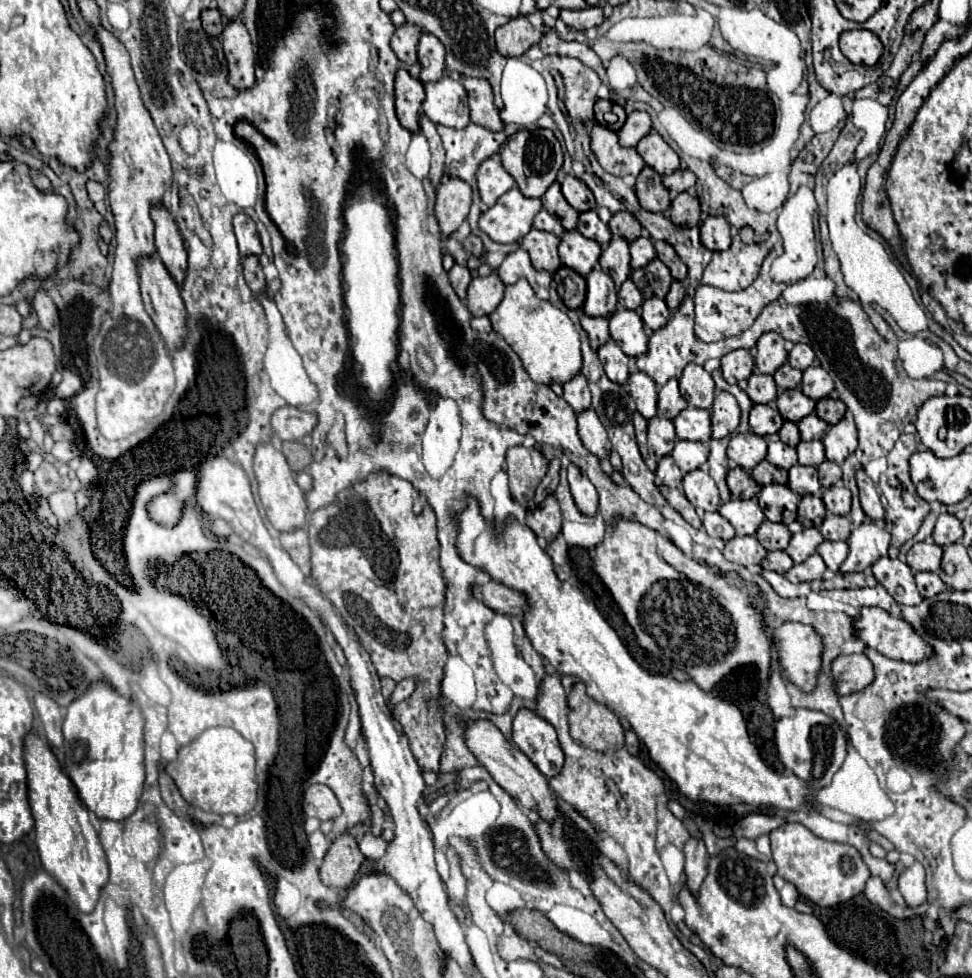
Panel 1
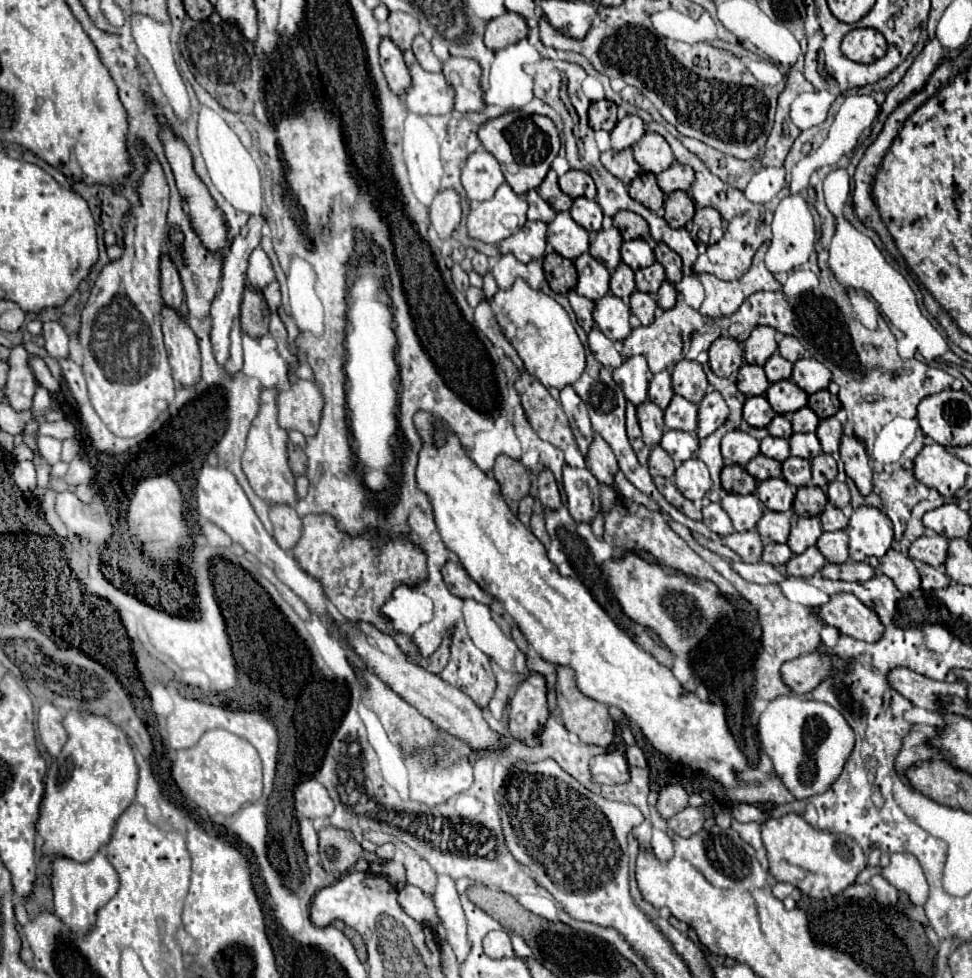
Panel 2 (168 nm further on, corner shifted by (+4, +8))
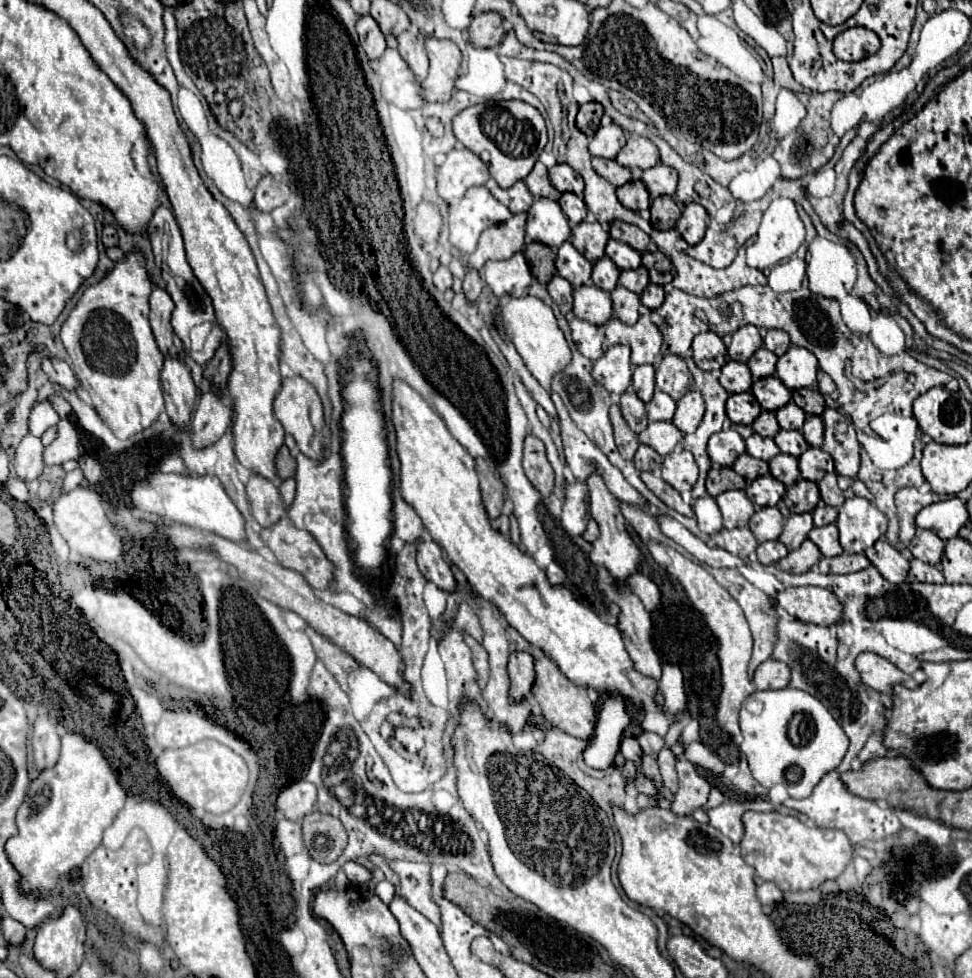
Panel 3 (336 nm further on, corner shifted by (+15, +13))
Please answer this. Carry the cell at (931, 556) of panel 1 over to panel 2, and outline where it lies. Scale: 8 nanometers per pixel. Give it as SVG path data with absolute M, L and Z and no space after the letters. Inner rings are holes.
M928 532L924 536L920 536L912 546L910 546L910 558L918 560L918 562L926 562L934 568L942 566L946 562L948 556L948 538L936 534L936 532Z

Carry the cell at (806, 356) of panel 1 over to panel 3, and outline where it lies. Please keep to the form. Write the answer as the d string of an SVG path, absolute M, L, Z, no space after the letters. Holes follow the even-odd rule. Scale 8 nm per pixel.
M769 329L767 335L765 335L765 339L763 339L763 343L765 343L765 347L767 347L771 353L775 353L777 357L781 357L781 355L791 347L789 335L787 335L785 331L781 331L781 329Z

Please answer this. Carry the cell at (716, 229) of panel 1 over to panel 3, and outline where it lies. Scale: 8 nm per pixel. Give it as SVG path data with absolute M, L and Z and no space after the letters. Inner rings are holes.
M689 203L683 209L683 215L679 219L679 235L689 243L695 245L703 239L705 229L707 229L707 211L703 205Z

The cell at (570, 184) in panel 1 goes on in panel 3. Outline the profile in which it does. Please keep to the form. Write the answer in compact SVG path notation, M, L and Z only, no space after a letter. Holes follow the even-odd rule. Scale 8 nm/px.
M555 165L555 167L551 167L549 169L549 181L561 193L571 191L575 195L583 195L583 189L585 189L583 177L569 165Z

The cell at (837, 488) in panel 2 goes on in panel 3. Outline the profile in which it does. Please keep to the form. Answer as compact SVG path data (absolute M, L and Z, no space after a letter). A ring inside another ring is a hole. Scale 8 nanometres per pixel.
M827 473L827 475L817 483L817 487L819 487L821 499L823 499L827 505L831 505L831 507L843 505L845 495L843 495L843 491L837 487L837 475L835 475L835 473Z

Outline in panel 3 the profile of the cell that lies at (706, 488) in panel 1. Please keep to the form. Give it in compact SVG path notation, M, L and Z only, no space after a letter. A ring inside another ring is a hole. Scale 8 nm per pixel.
M685 449L673 451L671 455L667 455L661 471L663 471L663 479L679 493L693 489L693 485L697 483L697 475L699 475L699 467L693 455Z

